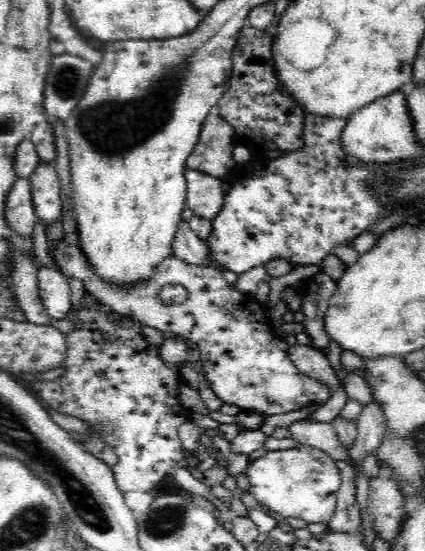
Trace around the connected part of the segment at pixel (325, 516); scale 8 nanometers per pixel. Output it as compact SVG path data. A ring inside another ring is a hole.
M300 444L292 449L269 451L250 462L245 472L250 482L248 493L261 506L284 518L301 518L307 524L328 524L336 513L341 473L337 462L322 450Z

